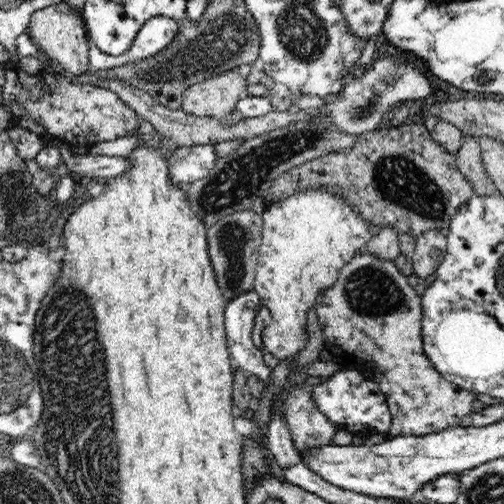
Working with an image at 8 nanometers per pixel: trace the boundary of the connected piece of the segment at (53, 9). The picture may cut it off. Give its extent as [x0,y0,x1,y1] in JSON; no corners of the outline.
[29,1,89,76]

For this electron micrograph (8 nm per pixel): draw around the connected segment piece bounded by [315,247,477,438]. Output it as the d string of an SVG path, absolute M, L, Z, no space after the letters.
M365 247L356 253L342 269L334 286L322 292L322 296L315 306L317 318L324 338L338 340L340 346L348 346L348 352L360 352L364 348L366 360L370 356L375 360L374 380L384 393L389 412L392 417L388 434L391 438L400 435L424 436L440 432L445 428L460 425L462 419L474 412L472 404L477 400L475 393L466 390L446 380L436 371L428 356L424 352L422 339L421 297L408 284L407 277L400 272L393 260L384 260L372 255Z

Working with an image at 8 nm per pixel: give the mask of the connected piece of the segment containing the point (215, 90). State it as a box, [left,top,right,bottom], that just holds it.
[180,69,247,119]

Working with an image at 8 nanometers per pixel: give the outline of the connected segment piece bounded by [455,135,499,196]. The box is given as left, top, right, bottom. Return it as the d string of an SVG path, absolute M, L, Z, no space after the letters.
M464 135L455 160L460 172L472 183L476 194L490 196L499 192L484 170L478 138Z

